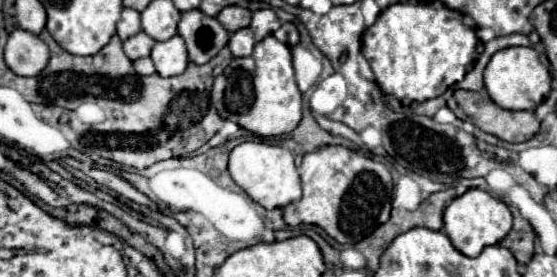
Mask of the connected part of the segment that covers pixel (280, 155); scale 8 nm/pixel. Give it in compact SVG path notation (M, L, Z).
M256 141L240 143L230 151L228 171L230 171L232 179L236 181L236 185L240 185L250 195L250 199L254 199L256 203L260 203L266 209L284 207L302 197L300 175L294 165L292 151L286 147L256 143Z

